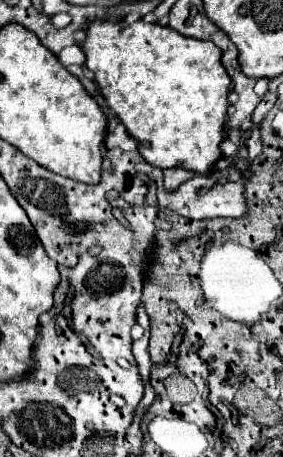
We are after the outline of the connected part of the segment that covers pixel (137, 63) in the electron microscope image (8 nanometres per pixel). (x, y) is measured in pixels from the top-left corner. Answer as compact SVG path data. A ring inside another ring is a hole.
M144 20L126 22L92 22L86 30L82 44L86 54L86 68L94 72L94 80L106 98L108 106L122 120L132 138L140 140L140 154L156 168L186 168L196 174L208 176L214 172L218 158L222 158L220 144L226 138L226 112L232 80L220 62L220 48L208 40L182 36L176 30Z

